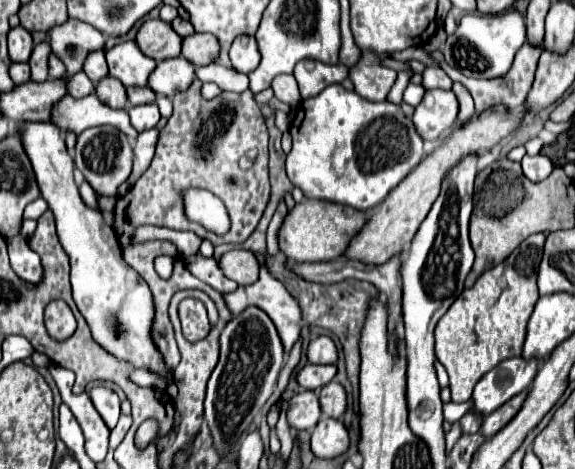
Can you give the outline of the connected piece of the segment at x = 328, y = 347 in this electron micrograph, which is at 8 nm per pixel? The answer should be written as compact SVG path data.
M319 336L309 342L305 356L309 364L335 364L337 348L329 336Z

